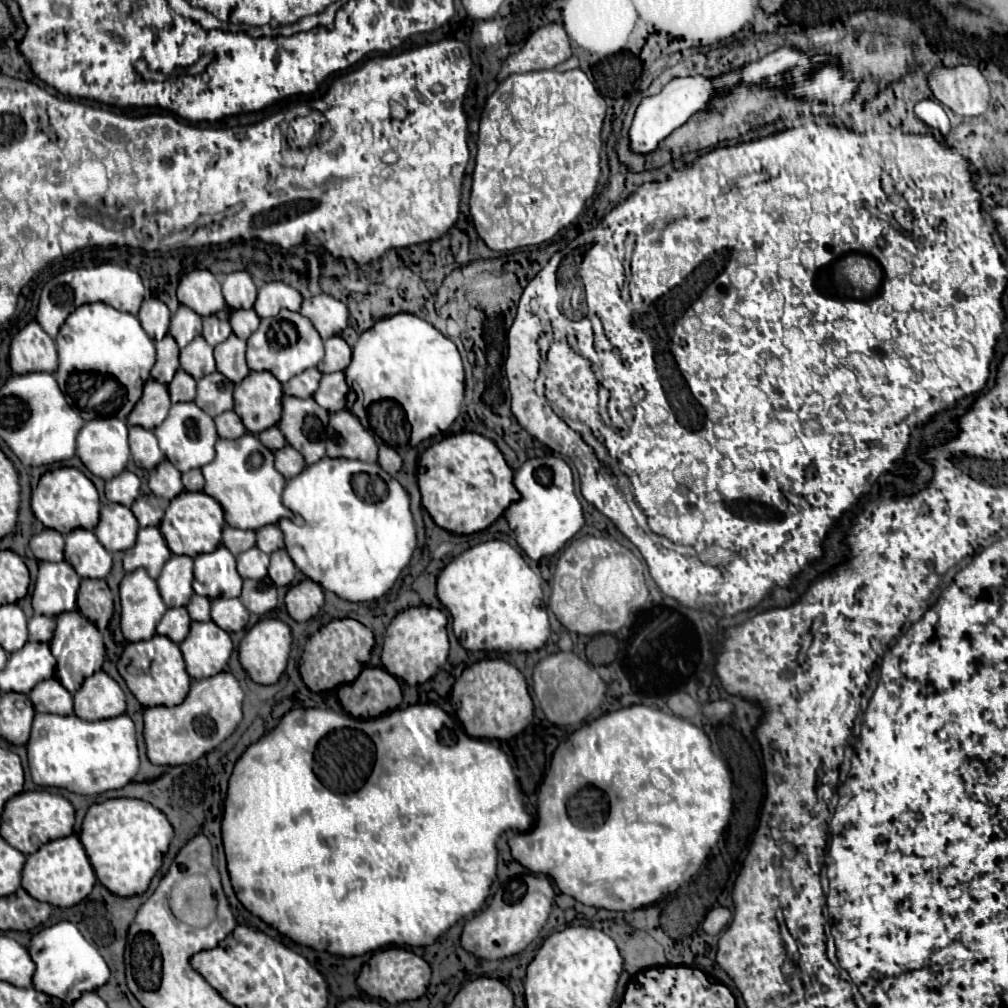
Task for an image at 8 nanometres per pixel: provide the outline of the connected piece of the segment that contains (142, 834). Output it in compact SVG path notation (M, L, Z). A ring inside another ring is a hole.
M116 798L92 804L82 822L80 842L90 858L98 880L118 896L144 894L150 880L162 866L168 844L174 836L172 824L150 802L134 798Z

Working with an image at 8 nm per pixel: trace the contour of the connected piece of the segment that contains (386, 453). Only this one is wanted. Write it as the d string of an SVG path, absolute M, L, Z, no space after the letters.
M386 444L380 446L380 456L378 456L378 464L390 472L390 476L396 476L396 472L402 468L402 458L398 456L398 452Z

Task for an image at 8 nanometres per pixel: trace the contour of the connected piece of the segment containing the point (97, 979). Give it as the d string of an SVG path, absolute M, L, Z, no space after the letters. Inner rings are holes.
M58 922L50 928L36 932L30 940L28 952L36 964L36 972L32 978L34 988L46 992L48 996L60 998L66 1004L72 1004L82 992L96 990L108 980L108 966L104 958L72 922Z

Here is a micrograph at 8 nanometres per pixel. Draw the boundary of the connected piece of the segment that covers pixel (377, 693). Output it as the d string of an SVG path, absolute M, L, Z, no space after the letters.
M366 666L354 682L340 686L338 700L348 714L356 718L374 718L400 706L402 688L384 668Z

